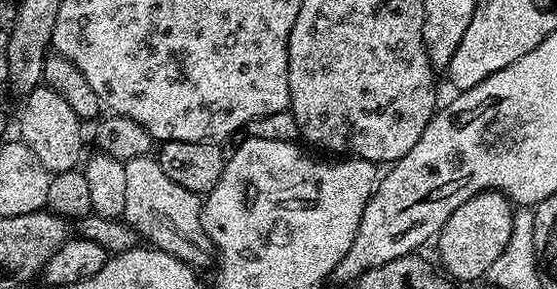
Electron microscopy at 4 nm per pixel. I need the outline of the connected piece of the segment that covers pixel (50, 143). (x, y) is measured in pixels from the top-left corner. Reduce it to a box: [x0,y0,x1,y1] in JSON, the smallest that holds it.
[20,87,82,175]

